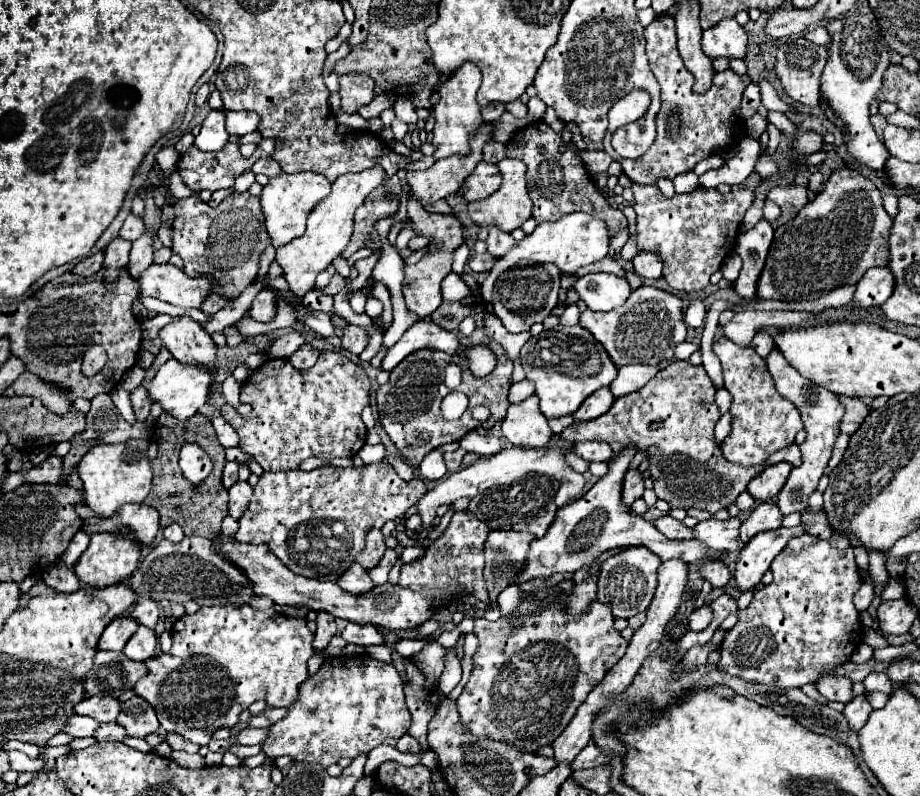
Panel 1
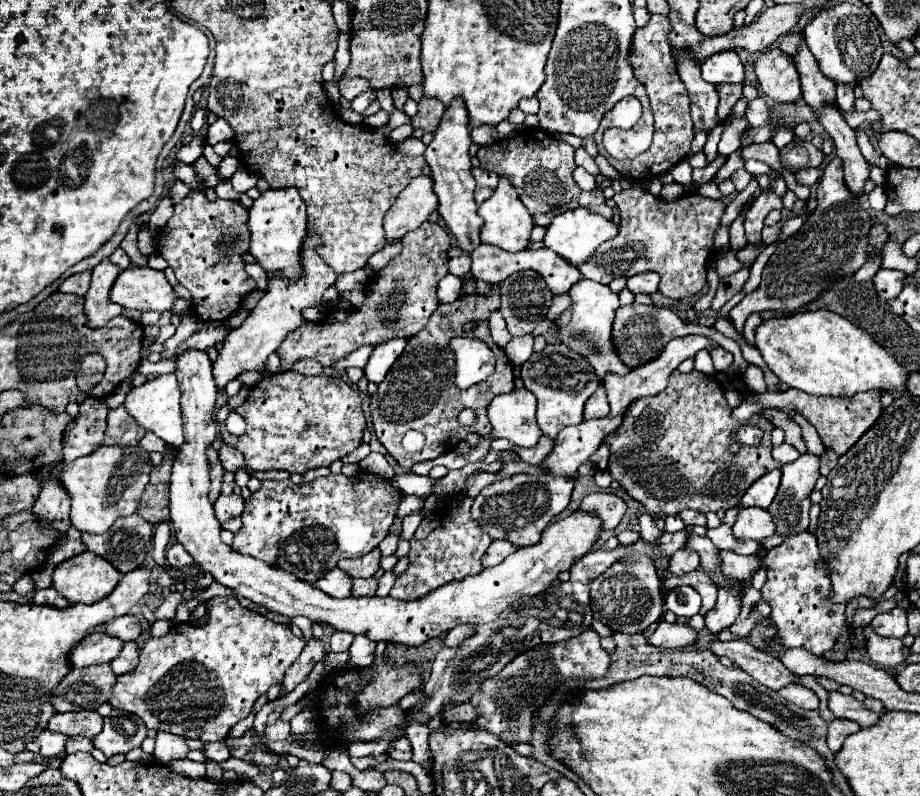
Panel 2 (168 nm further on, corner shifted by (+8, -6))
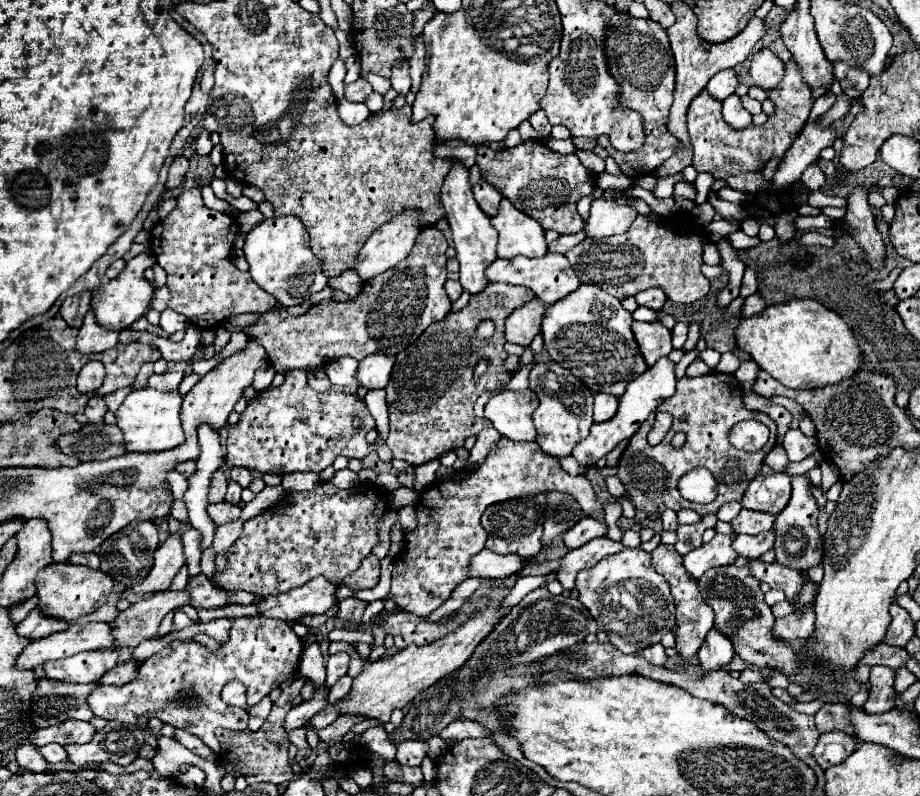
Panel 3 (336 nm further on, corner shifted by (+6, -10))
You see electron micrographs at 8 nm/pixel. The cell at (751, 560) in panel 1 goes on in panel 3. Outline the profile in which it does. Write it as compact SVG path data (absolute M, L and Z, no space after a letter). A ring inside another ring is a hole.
M712 628L698 650L698 660L704 672L710 668L724 668L734 656L732 642L718 628Z

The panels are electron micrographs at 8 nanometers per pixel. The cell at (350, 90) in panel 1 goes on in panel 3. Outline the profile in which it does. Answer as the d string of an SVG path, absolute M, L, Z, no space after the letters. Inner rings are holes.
M358 78L352 84L344 86L344 98L348 102L364 102L372 94L372 86L368 84L366 78Z

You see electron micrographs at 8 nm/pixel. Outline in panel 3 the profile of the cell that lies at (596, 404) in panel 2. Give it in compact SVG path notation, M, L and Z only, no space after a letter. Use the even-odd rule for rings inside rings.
M594 394L594 422L604 422L610 420L616 414L616 404L618 398L612 394Z

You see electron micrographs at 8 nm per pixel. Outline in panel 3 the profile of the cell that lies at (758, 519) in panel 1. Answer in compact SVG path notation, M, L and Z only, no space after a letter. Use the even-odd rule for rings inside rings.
M742 508L740 514L730 522L736 534L748 534L748 536L756 536L762 532L772 530L774 524L774 514L766 514L766 512L756 512L756 510L746 510Z

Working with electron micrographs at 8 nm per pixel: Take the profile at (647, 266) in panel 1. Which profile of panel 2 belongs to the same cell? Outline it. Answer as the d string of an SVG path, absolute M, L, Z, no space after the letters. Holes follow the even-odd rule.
M644 272L628 280L628 290L632 294L654 294L658 290L658 274Z

